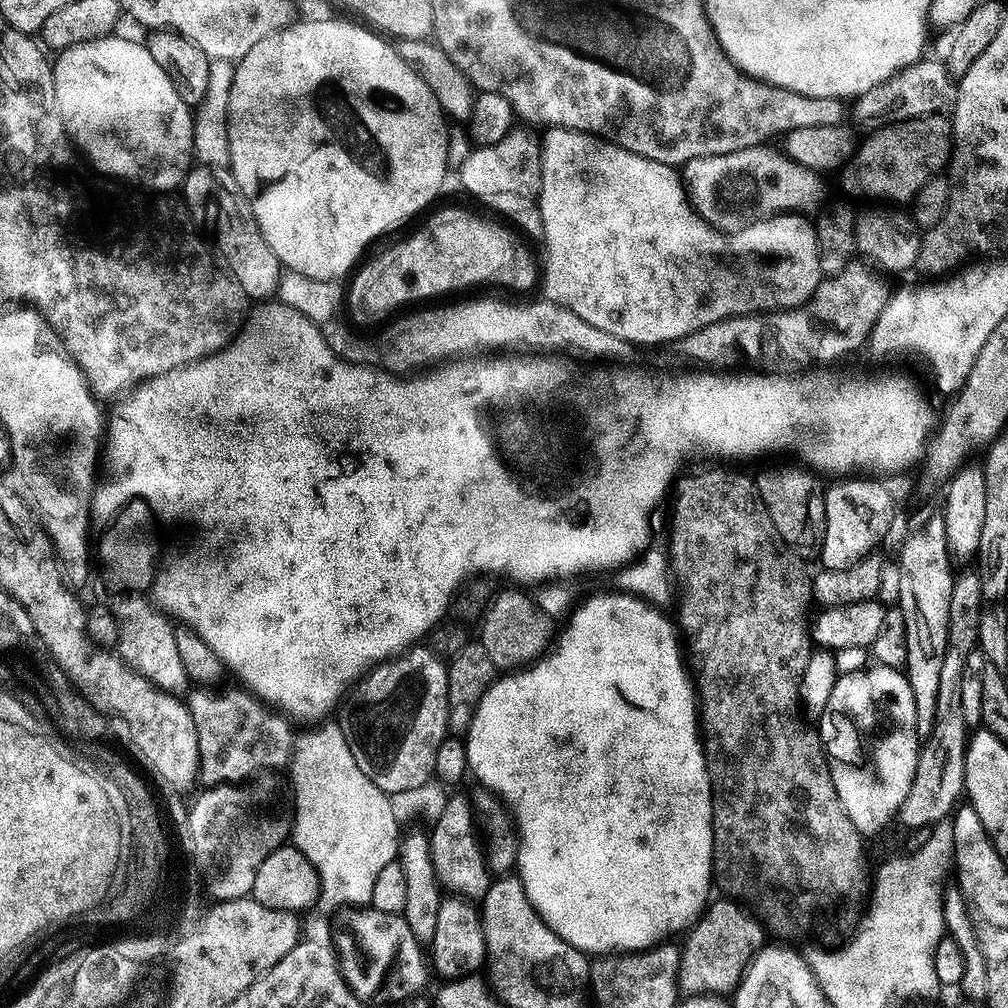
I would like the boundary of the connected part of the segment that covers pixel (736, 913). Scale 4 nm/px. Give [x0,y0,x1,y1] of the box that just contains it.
[676,898,766,996]

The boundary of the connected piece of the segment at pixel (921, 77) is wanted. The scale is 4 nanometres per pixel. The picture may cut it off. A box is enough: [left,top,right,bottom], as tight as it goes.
[855,58,956,126]

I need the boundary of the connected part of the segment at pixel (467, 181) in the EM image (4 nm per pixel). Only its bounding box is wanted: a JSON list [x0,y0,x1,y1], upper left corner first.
[460,127,543,237]

